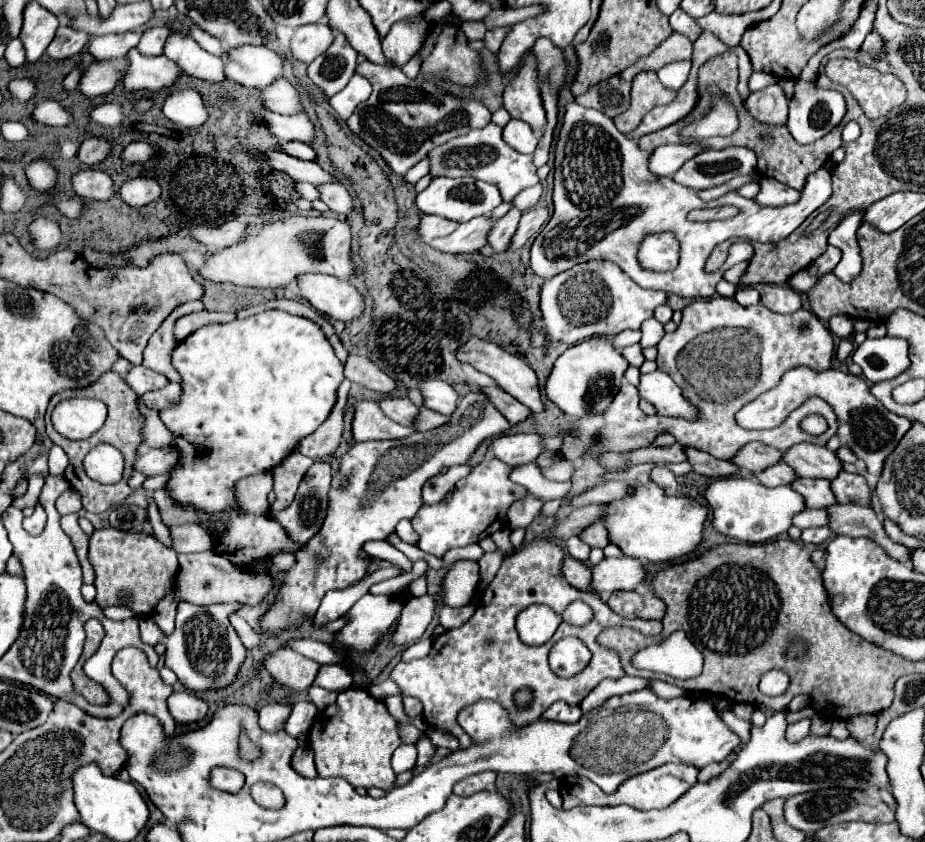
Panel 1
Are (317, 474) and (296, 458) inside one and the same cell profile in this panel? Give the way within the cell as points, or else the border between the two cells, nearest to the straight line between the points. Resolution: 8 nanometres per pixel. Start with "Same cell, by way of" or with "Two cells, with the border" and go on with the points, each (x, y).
Two cells, with the border (272, 509), (275, 512), (283, 511), (292, 504), (299, 484), (302, 482), (306, 471), (314, 464), (314, 460)

